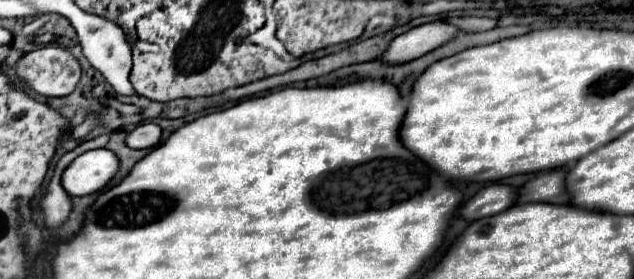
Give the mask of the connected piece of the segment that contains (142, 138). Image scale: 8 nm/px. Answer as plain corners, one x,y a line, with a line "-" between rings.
139,125
135,127
127,137
125,137
125,145
131,149
149,149
155,147
159,143
161,137
161,129
157,125

